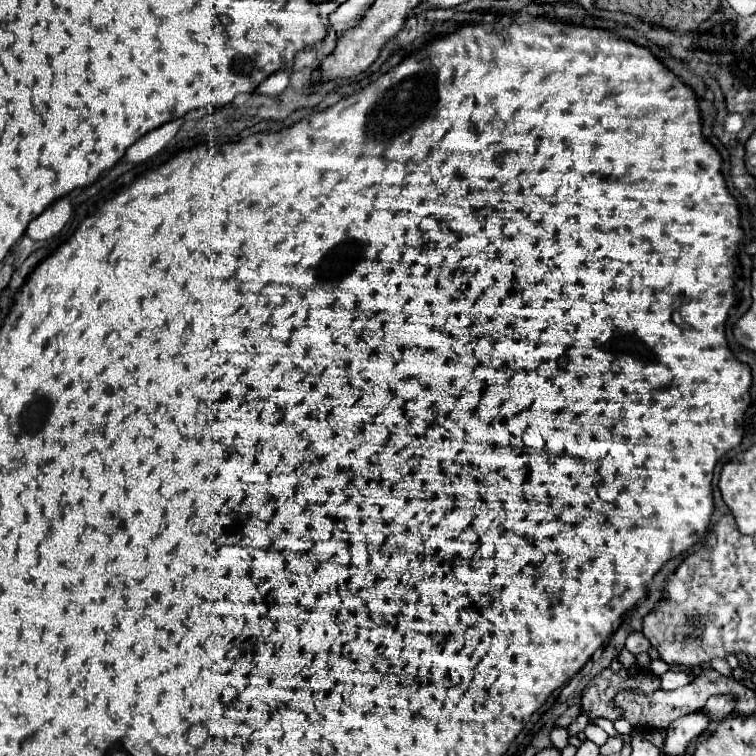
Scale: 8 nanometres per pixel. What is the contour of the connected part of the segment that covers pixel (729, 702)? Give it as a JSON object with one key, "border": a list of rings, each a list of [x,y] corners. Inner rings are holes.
{"border":[[[719,695],[707,701],[703,715],[707,715],[711,721],[723,721],[733,713],[733,709],[735,709],[735,699],[731,695]]]}

